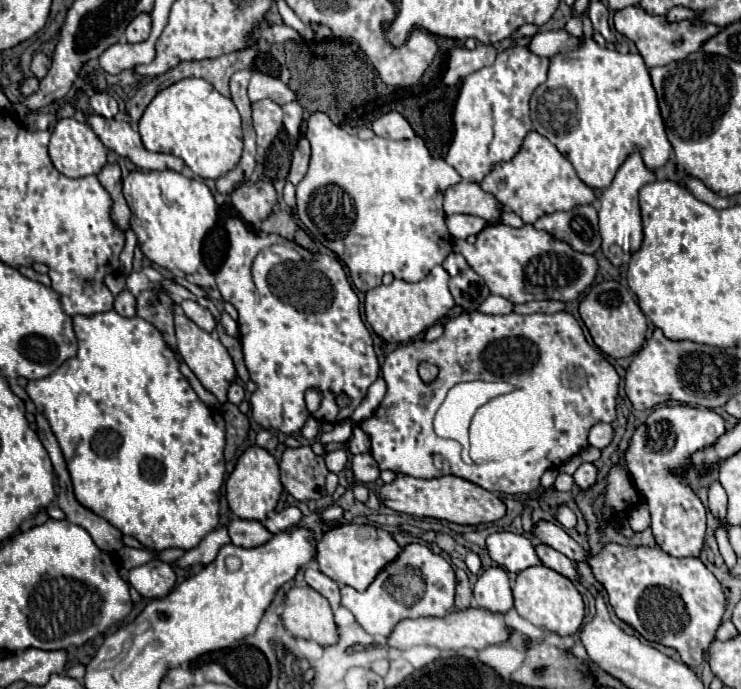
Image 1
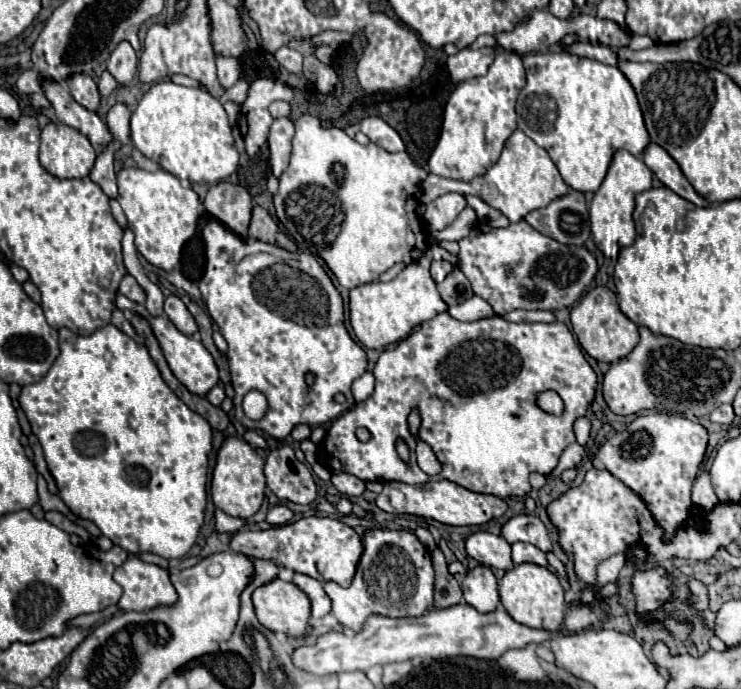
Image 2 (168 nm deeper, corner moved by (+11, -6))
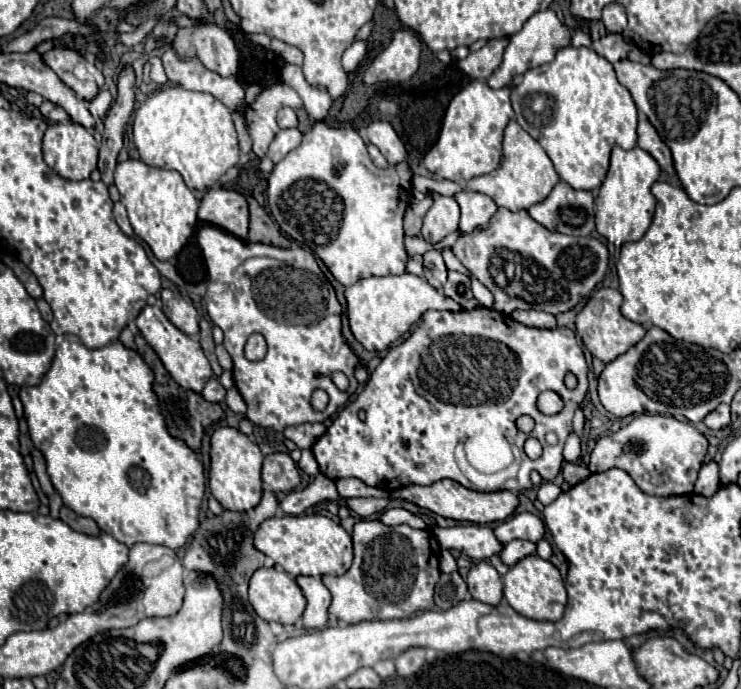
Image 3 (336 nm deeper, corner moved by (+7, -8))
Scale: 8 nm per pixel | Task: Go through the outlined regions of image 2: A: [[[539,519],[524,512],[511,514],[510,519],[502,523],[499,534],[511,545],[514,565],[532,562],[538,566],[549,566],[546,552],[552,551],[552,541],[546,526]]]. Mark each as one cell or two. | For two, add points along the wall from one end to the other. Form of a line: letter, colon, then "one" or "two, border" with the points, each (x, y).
A: two, border (509, 544), (518, 540), (524, 541), (536, 545), (545, 553)

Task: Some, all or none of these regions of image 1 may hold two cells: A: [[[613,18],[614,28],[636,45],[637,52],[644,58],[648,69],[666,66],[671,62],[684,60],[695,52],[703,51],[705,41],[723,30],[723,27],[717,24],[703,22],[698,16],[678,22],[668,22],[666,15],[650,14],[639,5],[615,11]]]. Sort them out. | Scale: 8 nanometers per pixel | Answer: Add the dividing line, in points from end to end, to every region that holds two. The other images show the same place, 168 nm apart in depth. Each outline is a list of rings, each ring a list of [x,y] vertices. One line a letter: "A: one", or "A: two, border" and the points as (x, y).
A: one

